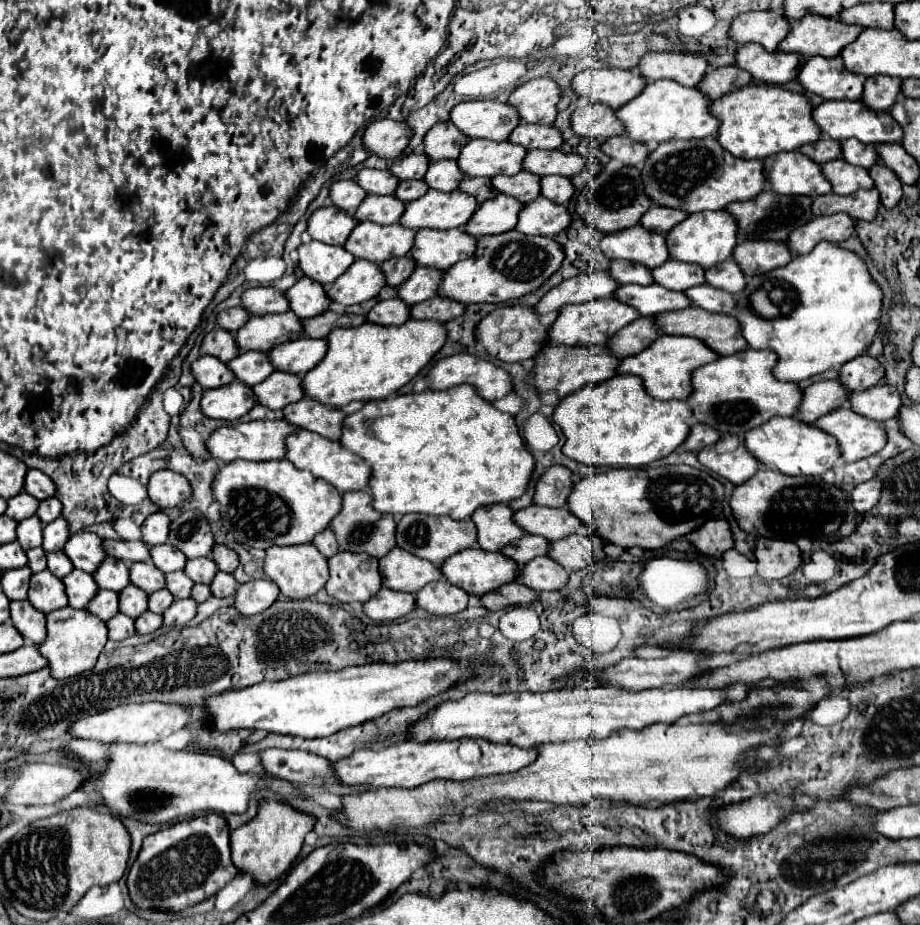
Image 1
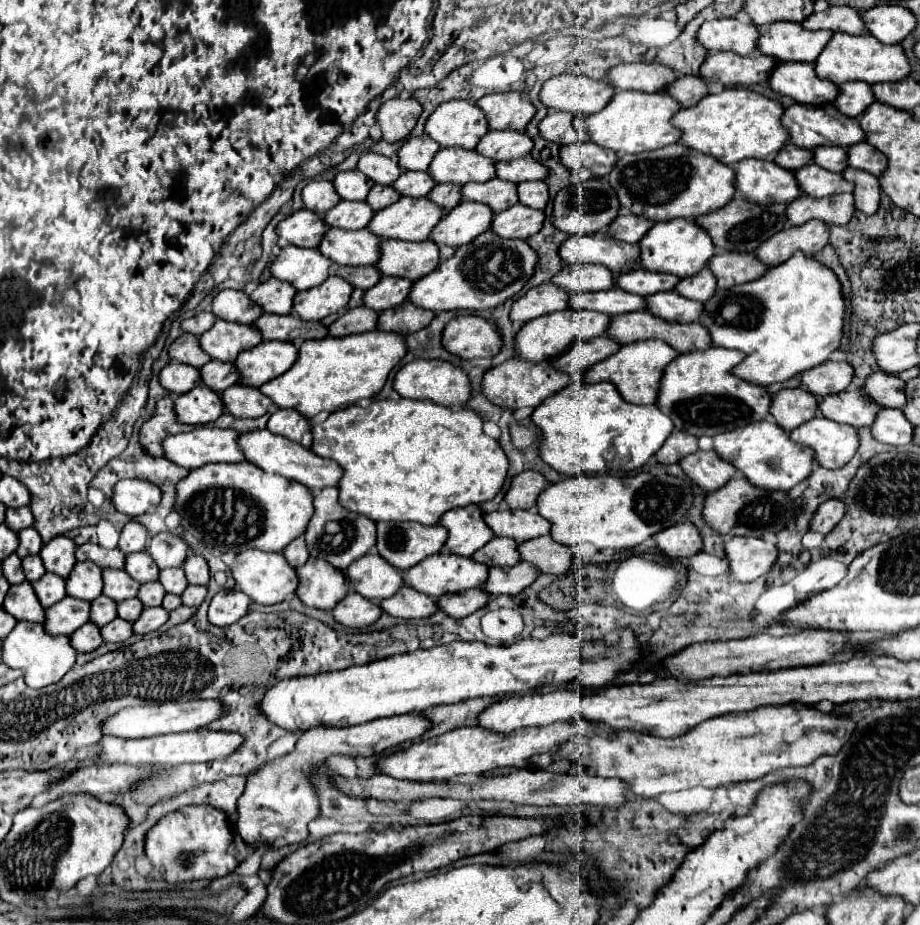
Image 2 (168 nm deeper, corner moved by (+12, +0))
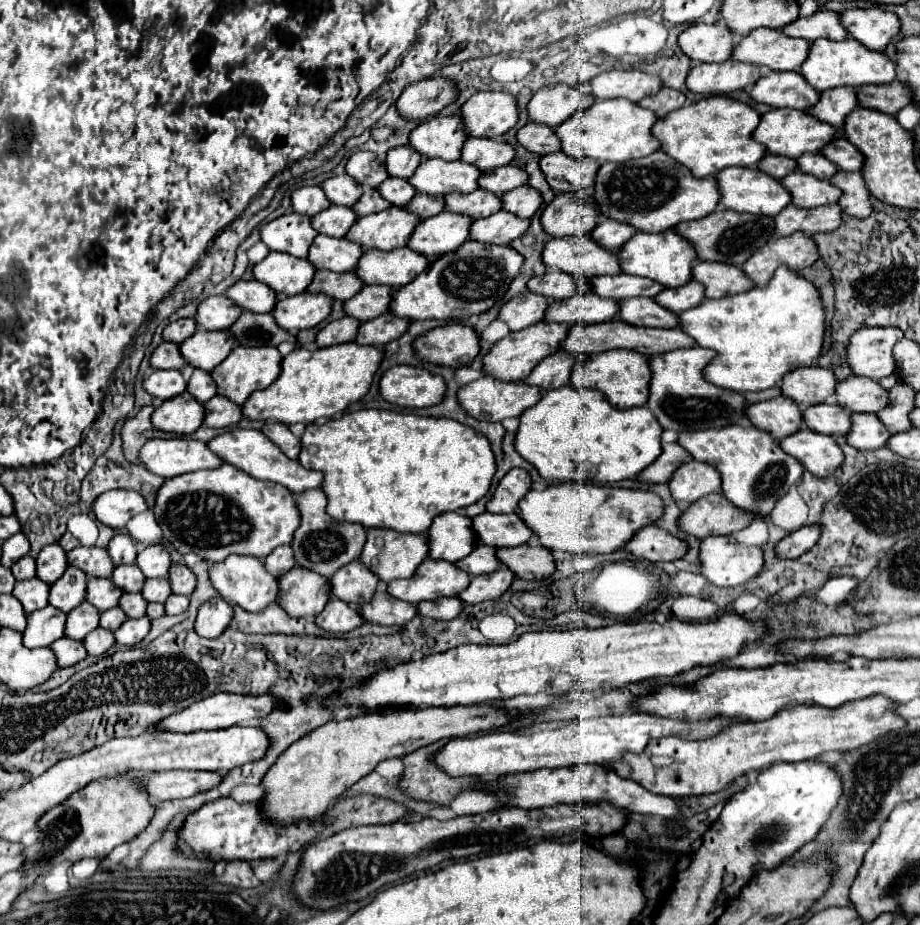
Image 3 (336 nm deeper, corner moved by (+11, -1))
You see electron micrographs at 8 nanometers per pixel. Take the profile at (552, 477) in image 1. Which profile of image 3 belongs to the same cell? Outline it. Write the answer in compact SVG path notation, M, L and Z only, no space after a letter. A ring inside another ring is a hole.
M525 468L509 470L497 484L491 500L487 502L487 512L509 514L517 510L519 500L529 492L531 476Z

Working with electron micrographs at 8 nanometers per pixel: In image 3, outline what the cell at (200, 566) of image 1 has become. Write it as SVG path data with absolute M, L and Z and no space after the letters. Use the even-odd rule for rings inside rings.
M167 578L145 580L141 594L143 594L143 598L147 598L147 602L161 602L161 604L163 604L163 602L171 596L169 580L167 580Z

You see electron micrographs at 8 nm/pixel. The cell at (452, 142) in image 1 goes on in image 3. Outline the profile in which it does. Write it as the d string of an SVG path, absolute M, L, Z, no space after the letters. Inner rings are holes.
M399 146L387 152L385 156L385 170L389 176L395 178L411 178L415 172L415 166L419 166L421 154L415 152L411 146Z

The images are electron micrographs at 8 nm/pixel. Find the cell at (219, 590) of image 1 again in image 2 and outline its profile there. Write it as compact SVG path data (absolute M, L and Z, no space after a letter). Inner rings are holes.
M190 585L184 593L182 593L182 603L188 607L200 607L200 603L206 599L208 595L208 587L206 585Z

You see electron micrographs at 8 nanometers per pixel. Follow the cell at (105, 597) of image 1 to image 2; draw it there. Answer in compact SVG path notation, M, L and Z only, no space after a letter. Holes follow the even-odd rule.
M64 597L60 603L46 609L46 629L54 635L70 635L74 629L90 621L90 603L76 597Z

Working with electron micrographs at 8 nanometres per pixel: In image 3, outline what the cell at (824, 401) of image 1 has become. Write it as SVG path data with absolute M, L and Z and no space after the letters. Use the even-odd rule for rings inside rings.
M777 396L767 402L751 404L745 408L745 416L759 430L769 432L775 440L791 436L803 428L803 418L801 418L799 406L785 396Z

